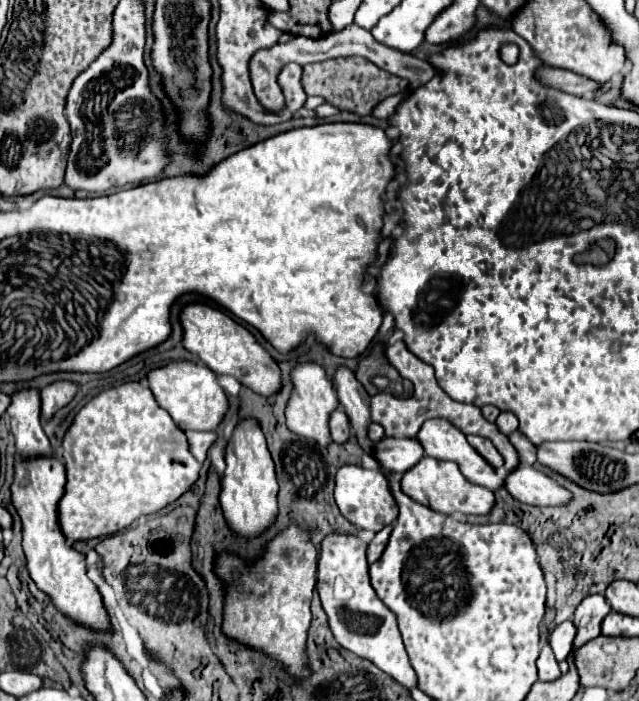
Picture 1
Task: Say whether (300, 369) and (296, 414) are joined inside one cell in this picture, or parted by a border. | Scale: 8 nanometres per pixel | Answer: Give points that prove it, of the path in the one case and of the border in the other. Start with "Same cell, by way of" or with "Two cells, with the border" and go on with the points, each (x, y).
Same cell, by way of (304, 401)

